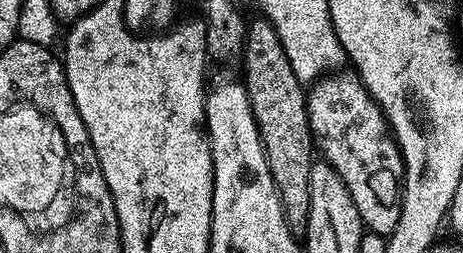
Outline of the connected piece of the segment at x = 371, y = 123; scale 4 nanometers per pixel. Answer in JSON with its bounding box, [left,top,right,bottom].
[307,69,405,236]

